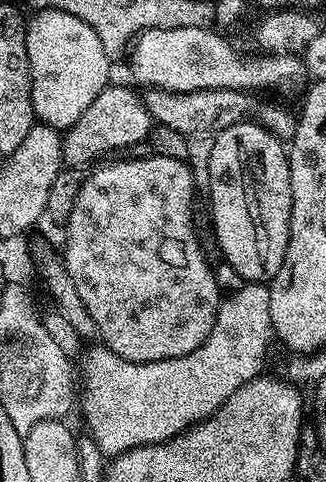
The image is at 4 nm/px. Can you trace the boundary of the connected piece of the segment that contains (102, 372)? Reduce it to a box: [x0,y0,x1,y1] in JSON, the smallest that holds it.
[80,282,276,457]

